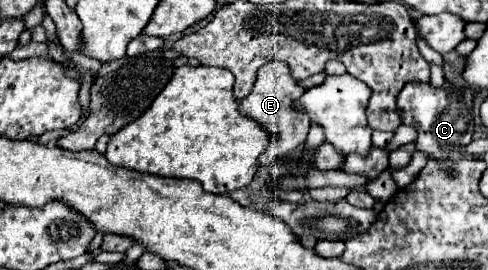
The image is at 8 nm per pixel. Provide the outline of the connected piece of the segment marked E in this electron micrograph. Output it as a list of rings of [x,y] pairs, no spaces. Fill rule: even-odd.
[[[274,59],[269,64],[259,68],[257,80],[255,80],[255,86],[253,86],[251,94],[245,96],[243,100],[239,100],[239,112],[243,116],[251,118],[253,122],[257,122],[261,128],[265,128],[273,136],[271,144],[259,156],[259,166],[265,166],[269,170],[275,164],[289,158],[291,154],[295,154],[303,146],[311,122],[309,122],[307,116],[297,116],[291,110],[291,104],[301,96],[301,92],[303,92],[303,88],[295,82],[295,78],[291,78],[289,66]]]

